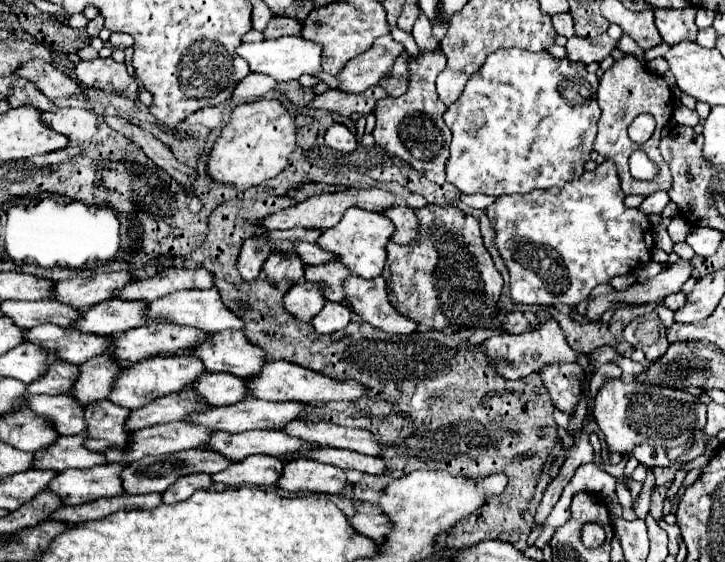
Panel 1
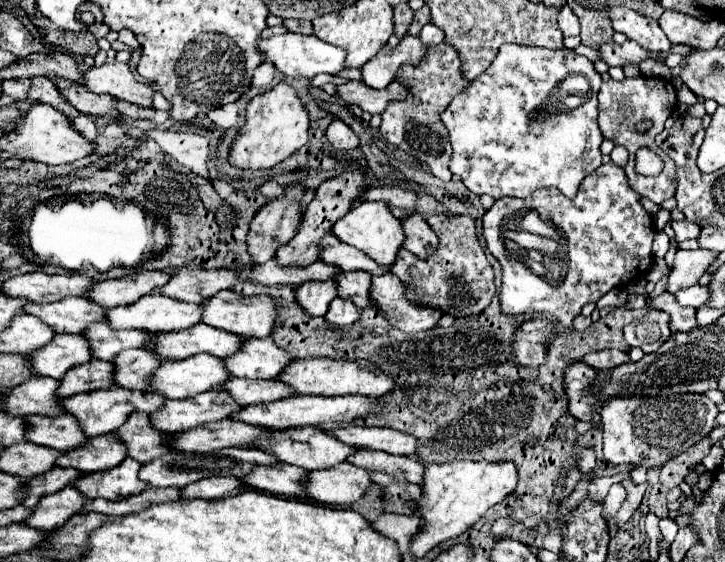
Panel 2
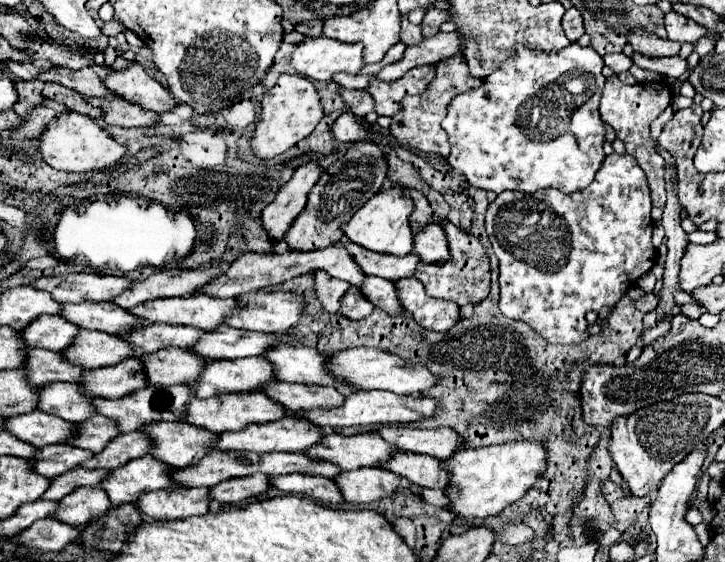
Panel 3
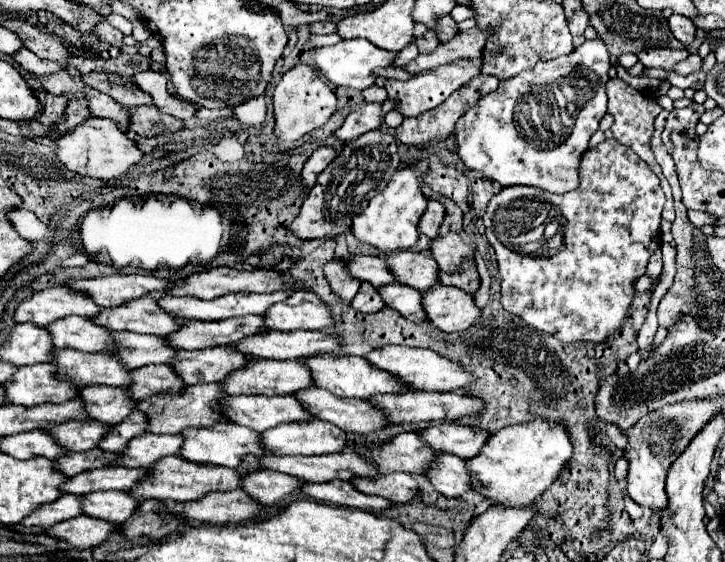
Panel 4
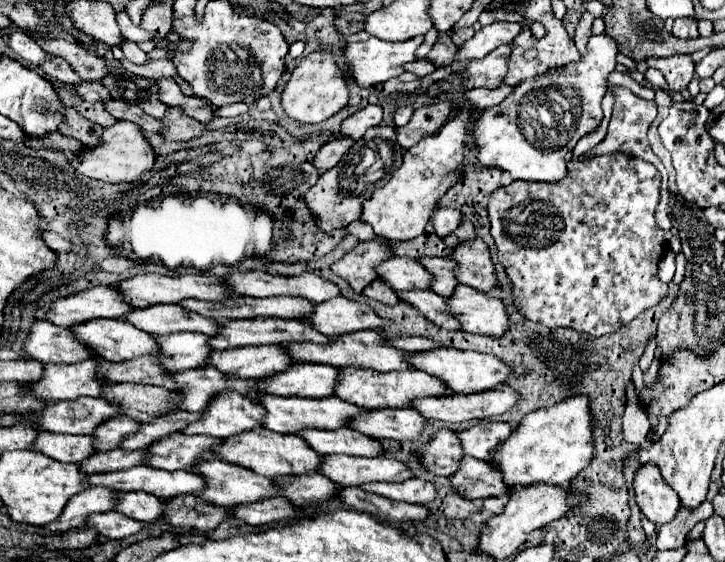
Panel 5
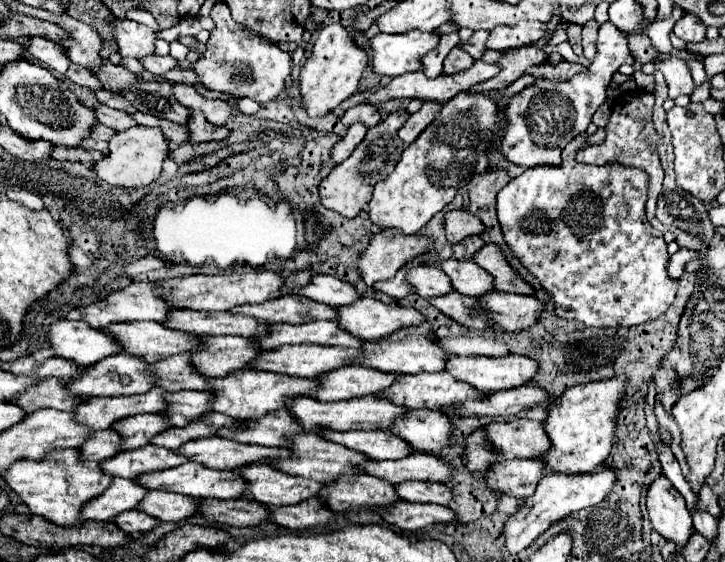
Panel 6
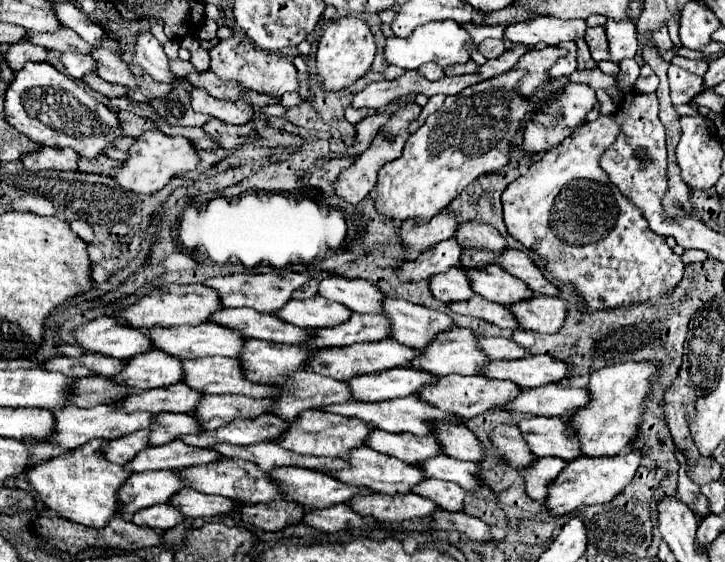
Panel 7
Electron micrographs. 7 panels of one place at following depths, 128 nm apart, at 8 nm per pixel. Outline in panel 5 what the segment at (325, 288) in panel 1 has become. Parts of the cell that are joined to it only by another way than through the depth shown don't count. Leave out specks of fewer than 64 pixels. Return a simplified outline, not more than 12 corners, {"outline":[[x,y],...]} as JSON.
{"outline":[[406,290],[398,298],[438,328],[460,328],[432,290]]}

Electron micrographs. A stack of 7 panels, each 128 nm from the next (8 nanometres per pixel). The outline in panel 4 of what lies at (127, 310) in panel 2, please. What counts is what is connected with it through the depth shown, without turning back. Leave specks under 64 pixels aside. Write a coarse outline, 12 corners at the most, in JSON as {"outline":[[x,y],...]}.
{"outline":[[288,292],[228,294],[212,300],[164,296],[180,320],[218,322],[264,314]]}

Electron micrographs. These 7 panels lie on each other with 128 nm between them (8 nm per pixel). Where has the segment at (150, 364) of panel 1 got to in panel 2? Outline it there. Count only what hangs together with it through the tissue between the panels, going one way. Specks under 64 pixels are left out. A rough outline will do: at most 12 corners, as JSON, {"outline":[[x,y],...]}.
{"outline":[[222,358],[166,360],[144,392],[182,400],[228,380]]}

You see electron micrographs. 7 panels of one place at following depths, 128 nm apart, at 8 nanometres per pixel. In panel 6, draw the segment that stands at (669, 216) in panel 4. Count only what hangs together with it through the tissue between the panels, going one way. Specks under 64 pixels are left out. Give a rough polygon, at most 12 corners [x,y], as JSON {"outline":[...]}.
{"outline":[[650,92],[614,100],[604,142],[582,148],[582,164],[636,166],[650,174],[646,214],[684,248],[706,246],[656,220],[662,170]]}

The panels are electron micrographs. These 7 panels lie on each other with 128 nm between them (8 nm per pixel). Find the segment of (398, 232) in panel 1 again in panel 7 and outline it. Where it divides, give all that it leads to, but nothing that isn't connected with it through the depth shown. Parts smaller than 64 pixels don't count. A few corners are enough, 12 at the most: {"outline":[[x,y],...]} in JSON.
{"outline":[[502,250],[496,264],[534,294],[560,294],[522,250]]}

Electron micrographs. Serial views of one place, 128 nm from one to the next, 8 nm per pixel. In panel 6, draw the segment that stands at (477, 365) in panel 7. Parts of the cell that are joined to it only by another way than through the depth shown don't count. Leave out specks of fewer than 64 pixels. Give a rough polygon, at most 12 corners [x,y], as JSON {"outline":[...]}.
{"outline":[[430,326],[364,340],[360,366],[442,372],[448,354]]}

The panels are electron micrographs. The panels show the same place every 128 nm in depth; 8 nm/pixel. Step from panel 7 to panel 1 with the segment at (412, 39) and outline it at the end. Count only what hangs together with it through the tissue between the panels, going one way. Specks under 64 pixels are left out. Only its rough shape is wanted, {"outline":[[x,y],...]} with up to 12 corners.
{"outline":[[300,36],[240,44],[250,72],[276,82],[320,72],[320,46]]}

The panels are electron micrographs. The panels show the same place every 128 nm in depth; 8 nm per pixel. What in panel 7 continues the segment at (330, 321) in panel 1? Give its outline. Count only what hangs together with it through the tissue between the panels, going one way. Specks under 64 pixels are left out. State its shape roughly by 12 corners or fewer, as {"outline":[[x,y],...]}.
{"outline":[[454,238],[398,268],[400,282],[420,282],[460,266]]}

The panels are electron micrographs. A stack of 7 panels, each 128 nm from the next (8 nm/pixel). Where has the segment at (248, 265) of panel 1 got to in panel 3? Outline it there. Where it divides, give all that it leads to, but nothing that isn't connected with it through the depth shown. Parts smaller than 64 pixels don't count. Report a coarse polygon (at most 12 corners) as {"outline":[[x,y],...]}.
{"outline":[[300,166],[264,208],[262,226],[280,242],[306,206],[322,170]]}

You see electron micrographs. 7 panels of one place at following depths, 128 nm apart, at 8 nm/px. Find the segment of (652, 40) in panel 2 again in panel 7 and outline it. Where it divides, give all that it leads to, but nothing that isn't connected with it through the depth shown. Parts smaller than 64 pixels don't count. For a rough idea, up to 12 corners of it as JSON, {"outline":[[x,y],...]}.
{"outline":[[674,64],[668,68],[672,104],[688,104],[704,80]]}

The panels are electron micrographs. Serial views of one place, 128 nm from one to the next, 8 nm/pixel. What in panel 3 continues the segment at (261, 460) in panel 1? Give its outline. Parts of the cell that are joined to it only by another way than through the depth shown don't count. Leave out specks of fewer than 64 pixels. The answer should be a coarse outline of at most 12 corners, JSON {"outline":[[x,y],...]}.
{"outline":[[308,474],[272,476],[284,494],[318,502],[344,502],[334,480]]}

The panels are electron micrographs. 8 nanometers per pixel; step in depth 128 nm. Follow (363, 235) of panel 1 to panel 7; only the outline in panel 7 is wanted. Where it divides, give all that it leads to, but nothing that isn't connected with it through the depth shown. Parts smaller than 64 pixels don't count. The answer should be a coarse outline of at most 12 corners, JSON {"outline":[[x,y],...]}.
{"outline":[[524,72],[468,86],[380,168],[378,214],[426,224],[504,168]]}

